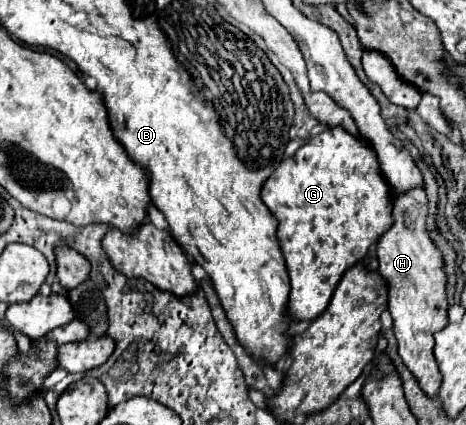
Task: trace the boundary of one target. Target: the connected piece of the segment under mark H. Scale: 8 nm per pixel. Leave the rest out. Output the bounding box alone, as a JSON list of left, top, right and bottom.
[376,192,448,398]

